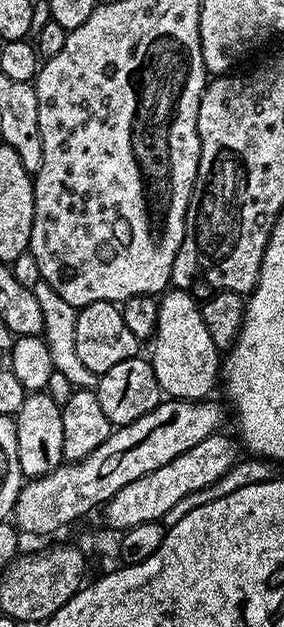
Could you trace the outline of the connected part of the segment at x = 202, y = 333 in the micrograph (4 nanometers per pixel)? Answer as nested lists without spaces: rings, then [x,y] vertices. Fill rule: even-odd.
[[[168,289],[159,298],[157,328],[149,361],[160,391],[171,400],[203,400],[221,378],[221,351],[213,344],[196,295]]]

